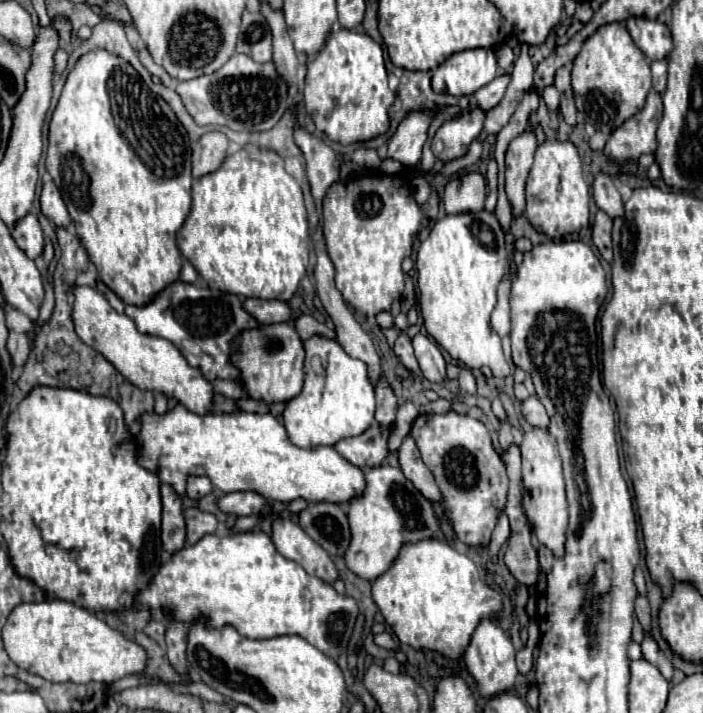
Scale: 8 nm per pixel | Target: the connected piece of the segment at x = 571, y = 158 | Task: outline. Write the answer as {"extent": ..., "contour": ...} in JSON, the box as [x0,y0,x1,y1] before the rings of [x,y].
{"extent":[525,139,589,237],"contour":[[[547,139],[537,147],[525,195],[525,217],[539,233],[545,233],[549,237],[563,237],[569,233],[577,233],[589,223],[589,187],[583,179],[581,159],[573,143]]]}

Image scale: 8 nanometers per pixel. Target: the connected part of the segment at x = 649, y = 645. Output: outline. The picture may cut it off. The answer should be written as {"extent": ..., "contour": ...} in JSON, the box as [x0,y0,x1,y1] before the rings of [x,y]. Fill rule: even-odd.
{"extent":[641,635,673,681],"contour":[[[645,635],[643,643],[641,643],[641,649],[643,649],[643,657],[645,657],[651,665],[655,665],[655,667],[659,669],[659,673],[661,673],[667,681],[671,681],[671,679],[673,679],[673,665],[671,665],[671,661],[661,653],[661,649],[657,647],[657,643],[655,643],[649,635]]]}

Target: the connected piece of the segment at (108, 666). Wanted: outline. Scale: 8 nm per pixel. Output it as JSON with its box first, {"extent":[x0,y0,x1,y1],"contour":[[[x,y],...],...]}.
{"extent":[3,601,147,685],"contour":[[[43,601],[19,605],[3,627],[3,643],[9,657],[21,669],[51,683],[105,683],[111,685],[125,675],[141,673],[147,667],[147,651],[111,629],[103,619],[67,601]]]}

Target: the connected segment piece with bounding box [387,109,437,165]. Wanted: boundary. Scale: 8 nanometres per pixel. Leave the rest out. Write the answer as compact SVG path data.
M417 109L407 113L389 141L389 157L401 161L403 165L417 165L421 159L421 149L427 141L429 125L435 115L437 111L433 109Z

